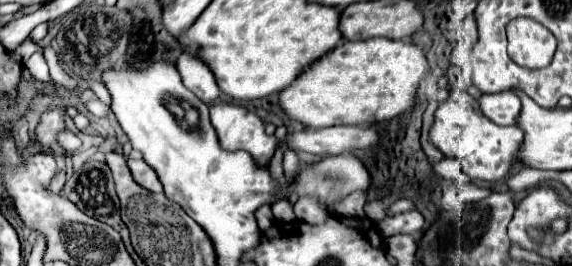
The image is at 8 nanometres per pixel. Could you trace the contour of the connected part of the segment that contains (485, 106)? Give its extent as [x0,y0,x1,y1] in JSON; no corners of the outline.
[479,91,521,125]

